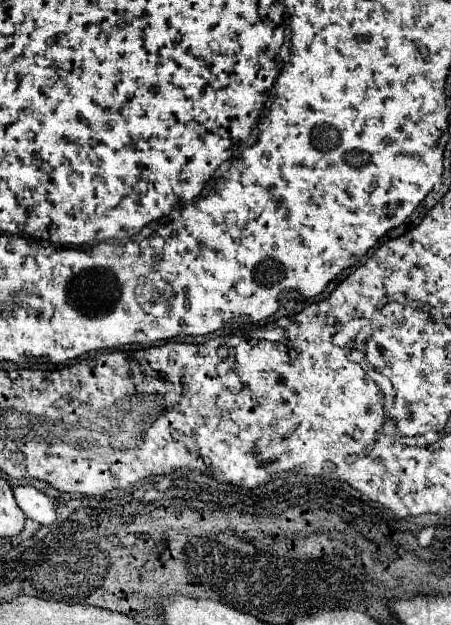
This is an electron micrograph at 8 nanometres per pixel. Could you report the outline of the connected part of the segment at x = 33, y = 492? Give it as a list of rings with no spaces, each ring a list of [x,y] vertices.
[[[21,484],[13,488],[15,500],[19,508],[25,512],[27,518],[39,522],[39,524],[53,524],[55,522],[55,506],[53,498],[43,494],[31,484]]]

